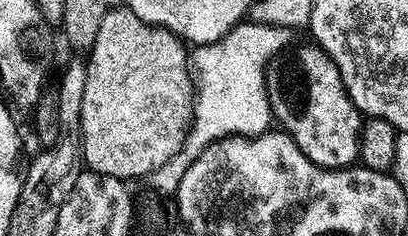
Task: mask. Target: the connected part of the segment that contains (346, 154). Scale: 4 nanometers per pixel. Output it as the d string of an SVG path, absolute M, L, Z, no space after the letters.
M308 43L305 49L296 53L296 66L289 73L265 72L264 86L268 89L268 102L272 108L272 116L281 121L283 132L294 139L294 143L311 161L327 169L342 169L351 166L360 155L360 126L362 114L356 108L350 95L344 89L342 75L338 67L315 43Z

